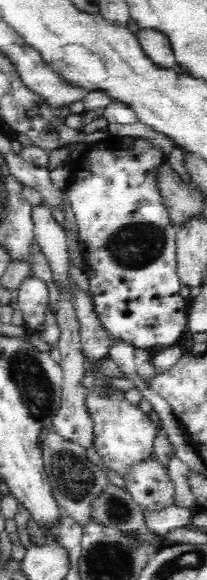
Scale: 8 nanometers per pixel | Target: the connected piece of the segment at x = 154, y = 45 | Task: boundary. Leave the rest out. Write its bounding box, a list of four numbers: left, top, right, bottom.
[134,28,177,68]

